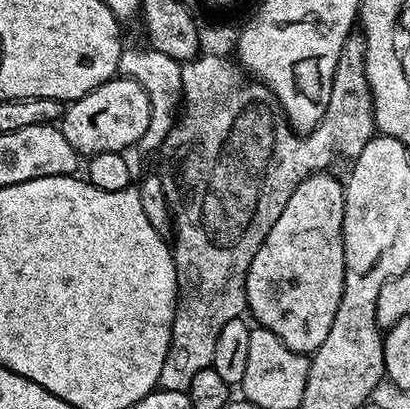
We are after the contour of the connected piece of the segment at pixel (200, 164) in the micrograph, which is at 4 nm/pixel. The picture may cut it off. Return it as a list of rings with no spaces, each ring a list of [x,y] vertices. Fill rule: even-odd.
[[[204,27],[200,31],[200,53],[186,61],[181,70],[181,115],[161,149],[161,177],[171,211],[173,255],[179,279],[179,298],[175,302],[169,354],[165,354],[165,366],[161,366],[159,379],[162,390],[186,392],[195,375],[211,367],[213,350],[217,350],[217,338],[225,322],[238,320],[247,312],[245,282],[249,262],[253,262],[253,254],[261,250],[261,242],[265,242],[265,234],[273,230],[273,222],[281,218],[281,210],[285,210],[285,202],[289,202],[295,187],[307,176],[330,169],[335,152],[344,152],[347,158],[361,154],[361,150],[365,150],[365,142],[369,142],[377,132],[362,43],[351,42],[343,49],[337,62],[327,114],[315,129],[303,135],[287,123],[275,103],[275,95],[258,80],[248,78],[239,67],[233,55],[236,39],[234,27]],[[194,100],[199,100],[199,116],[195,116],[195,108],[191,105]]]

